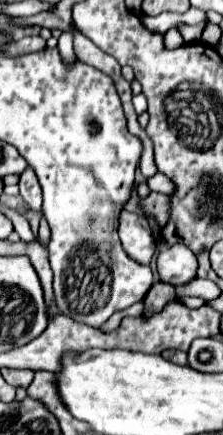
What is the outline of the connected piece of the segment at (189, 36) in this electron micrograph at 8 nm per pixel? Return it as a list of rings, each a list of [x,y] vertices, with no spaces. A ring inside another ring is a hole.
[[[203,21],[199,25],[183,25],[179,31],[181,31],[185,41],[193,41],[195,43],[195,41],[201,41],[201,33],[203,33],[205,25],[207,25],[207,21]]]

